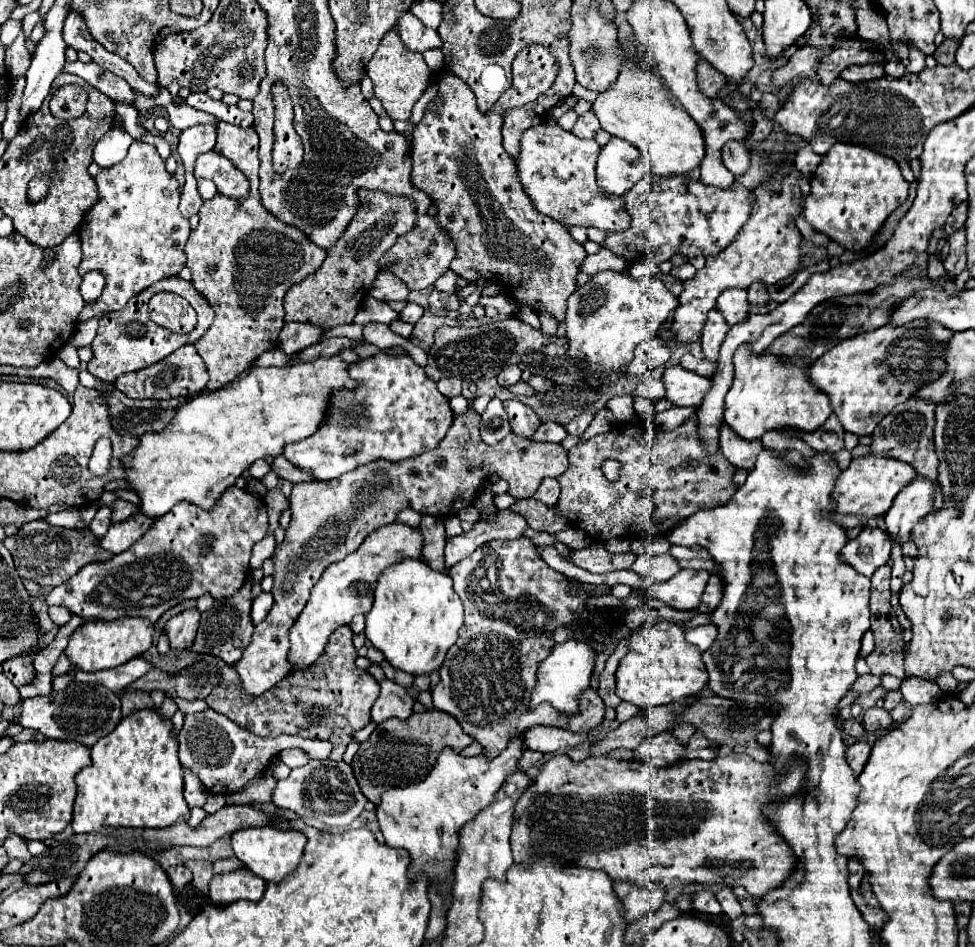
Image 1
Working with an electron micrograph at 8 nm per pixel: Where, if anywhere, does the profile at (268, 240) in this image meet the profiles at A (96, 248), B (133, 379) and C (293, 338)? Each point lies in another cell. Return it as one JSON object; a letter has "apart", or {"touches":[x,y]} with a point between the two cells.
{"A":{"touches":[184,248]},"B":{"touches":[203,362]},"C":{"touches":[279,334]}}

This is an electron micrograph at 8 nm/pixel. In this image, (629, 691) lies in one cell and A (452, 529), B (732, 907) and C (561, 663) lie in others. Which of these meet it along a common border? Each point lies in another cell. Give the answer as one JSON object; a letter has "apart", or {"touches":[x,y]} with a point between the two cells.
{"A":"apart","B":"apart","C":"apart"}

